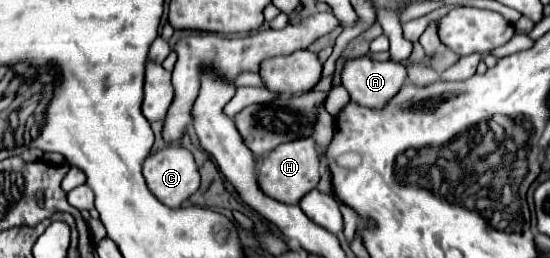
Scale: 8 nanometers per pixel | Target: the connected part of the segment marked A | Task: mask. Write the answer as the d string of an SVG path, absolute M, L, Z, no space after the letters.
M351 58L341 70L341 82L351 100L367 108L383 108L405 84L407 70L395 62Z

